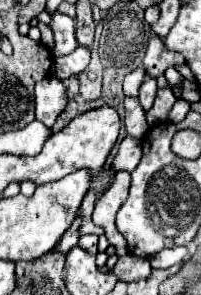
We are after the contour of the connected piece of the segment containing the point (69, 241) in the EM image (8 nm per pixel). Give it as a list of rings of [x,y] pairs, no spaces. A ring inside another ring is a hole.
[[[77,216],[77,220],[71,224],[71,228],[63,234],[63,238],[61,238],[59,244],[57,244],[57,250],[59,250],[61,254],[69,252],[69,250],[77,244],[77,240],[79,240],[79,228],[81,228],[81,218]]]

